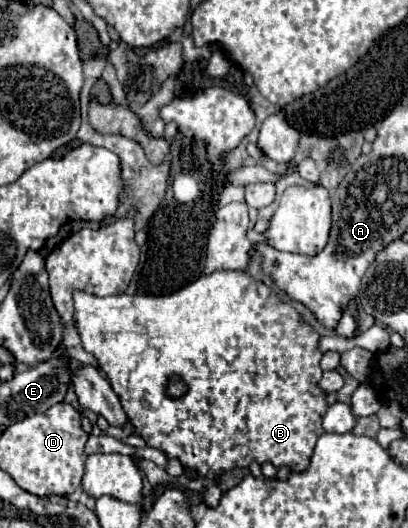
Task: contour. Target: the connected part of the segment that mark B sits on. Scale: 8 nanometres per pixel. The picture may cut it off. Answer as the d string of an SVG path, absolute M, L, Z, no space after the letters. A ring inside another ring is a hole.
M214 271L210 275L202 275L200 279L196 279L196 283L190 283L188 287L172 295L126 295L122 293L122 295L112 295L112 297L96 297L90 293L76 291L74 293L74 317L76 317L76 329L82 339L82 347L98 359L100 369L104 369L112 389L120 397L124 413L128 415L136 433L146 441L148 447L164 451L166 459L178 459L182 467L192 469L206 479L216 479L218 475L226 471L248 467L252 461L256 461L258 465L272 463L274 467L288 467L292 473L300 473L308 469L312 449L318 437L324 433L322 429L324 411L328 411L326 391L320 391L318 387L318 381L322 377L322 369L320 369L322 351L318 349L320 333L290 303L280 301L280 297L268 285L264 285L262 281L256 281L250 273ZM168 375L180 375L186 381L188 393L184 397L180 399L166 397L164 387L166 387Z

